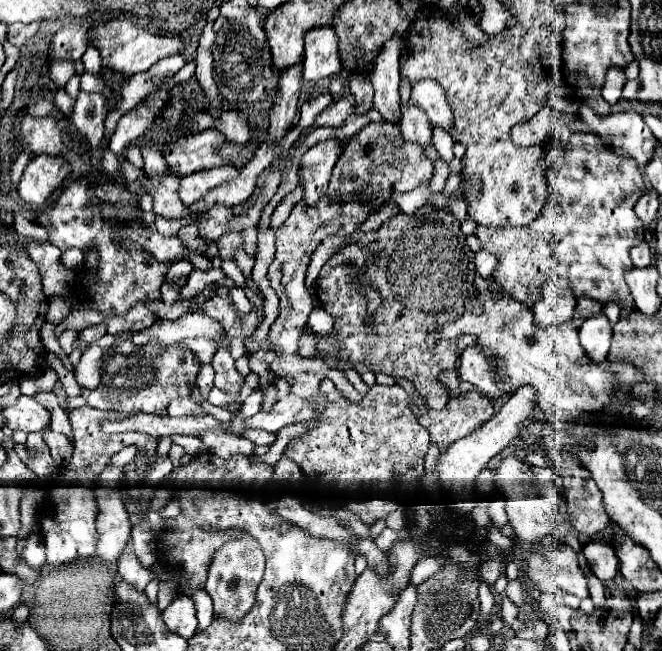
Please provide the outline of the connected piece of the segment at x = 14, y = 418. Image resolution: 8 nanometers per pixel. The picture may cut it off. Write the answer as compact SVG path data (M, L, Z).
M20 395L16 405L2 409L2 413L6 419L6 427L10 427L12 431L42 431L50 423L50 413L34 397L28 395Z

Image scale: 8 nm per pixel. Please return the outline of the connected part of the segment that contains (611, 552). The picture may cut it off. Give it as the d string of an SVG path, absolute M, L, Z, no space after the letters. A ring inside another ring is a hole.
M592 539L584 545L584 557L590 565L590 569L594 571L594 575L602 581L608 581L612 577L618 575L618 555L616 555L616 547L610 539Z

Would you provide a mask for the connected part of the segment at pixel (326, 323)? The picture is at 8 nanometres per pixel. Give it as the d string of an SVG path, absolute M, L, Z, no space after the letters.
M314 307L308 317L308 327L316 333L328 333L334 329L334 317L328 315L322 307Z

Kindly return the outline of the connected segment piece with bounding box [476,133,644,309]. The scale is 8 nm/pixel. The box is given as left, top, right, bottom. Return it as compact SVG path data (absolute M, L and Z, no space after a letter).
M572 133L566 157L558 151L560 147L552 143L548 151L548 199L540 215L524 227L498 227L498 229L476 229L476 237L482 249L498 257L498 267L494 271L496 281L512 297L528 307L532 307L542 297L542 285L552 277L566 277L576 297L590 297L600 303L614 301L620 307L634 309L630 289L624 281L624 273L632 269L630 249L644 241L644 229L640 217L634 213L634 205L644 191L642 173L632 161L632 157L620 157L612 153L612 147L604 145L594 133Z

